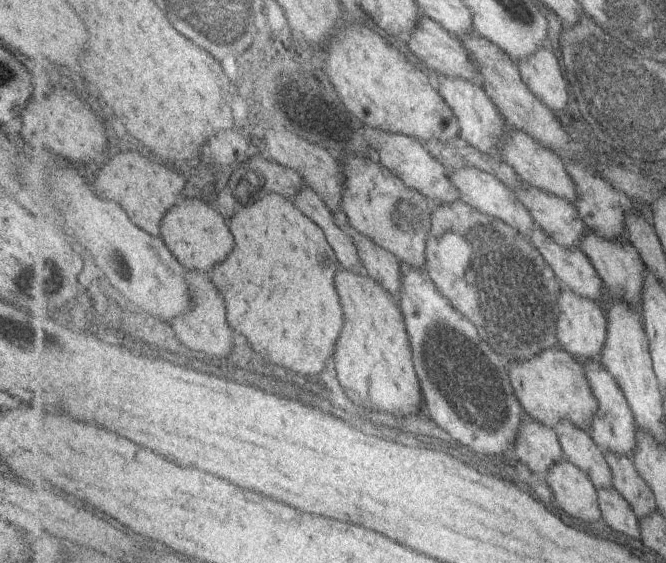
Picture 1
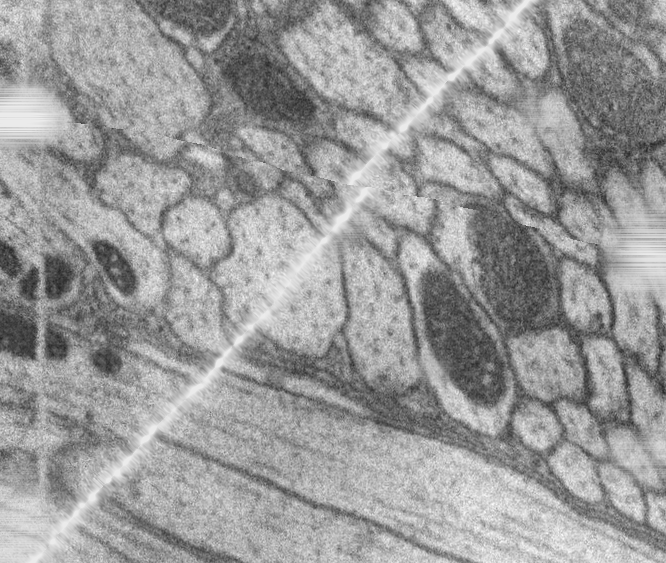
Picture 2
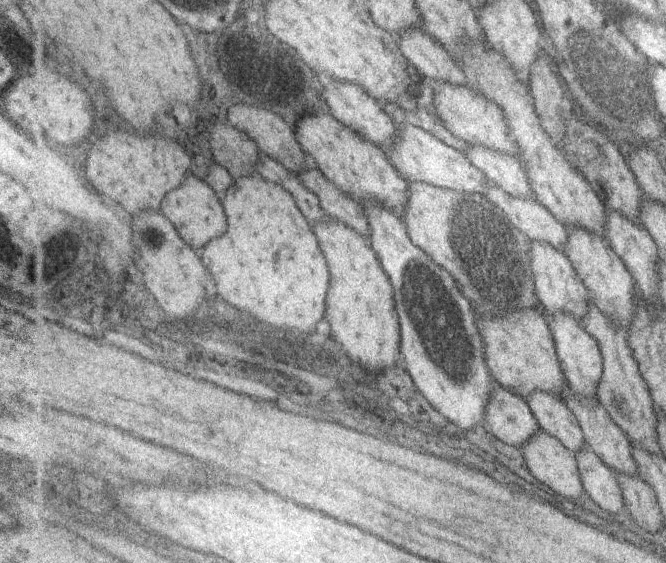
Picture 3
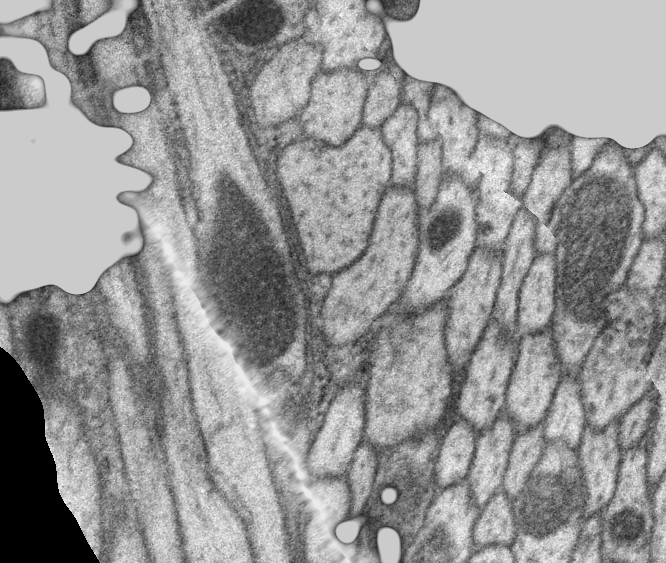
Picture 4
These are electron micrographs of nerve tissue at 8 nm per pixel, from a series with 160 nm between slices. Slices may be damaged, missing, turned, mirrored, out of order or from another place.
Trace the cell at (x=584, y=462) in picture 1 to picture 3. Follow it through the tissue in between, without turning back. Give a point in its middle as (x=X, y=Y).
(x=553, y=415)

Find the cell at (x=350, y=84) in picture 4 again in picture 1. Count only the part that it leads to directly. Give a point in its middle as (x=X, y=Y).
(x=198, y=236)

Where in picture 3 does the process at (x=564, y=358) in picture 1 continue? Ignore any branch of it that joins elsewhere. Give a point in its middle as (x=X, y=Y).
(x=520, y=349)

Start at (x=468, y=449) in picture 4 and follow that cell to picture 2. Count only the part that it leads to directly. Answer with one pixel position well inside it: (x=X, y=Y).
(x=609, y=398)

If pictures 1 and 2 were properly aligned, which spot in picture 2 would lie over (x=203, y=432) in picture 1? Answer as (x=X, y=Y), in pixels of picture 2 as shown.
(x=217, y=427)

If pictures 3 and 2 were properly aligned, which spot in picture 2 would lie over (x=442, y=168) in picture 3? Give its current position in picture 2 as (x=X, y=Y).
(x=439, y=160)

